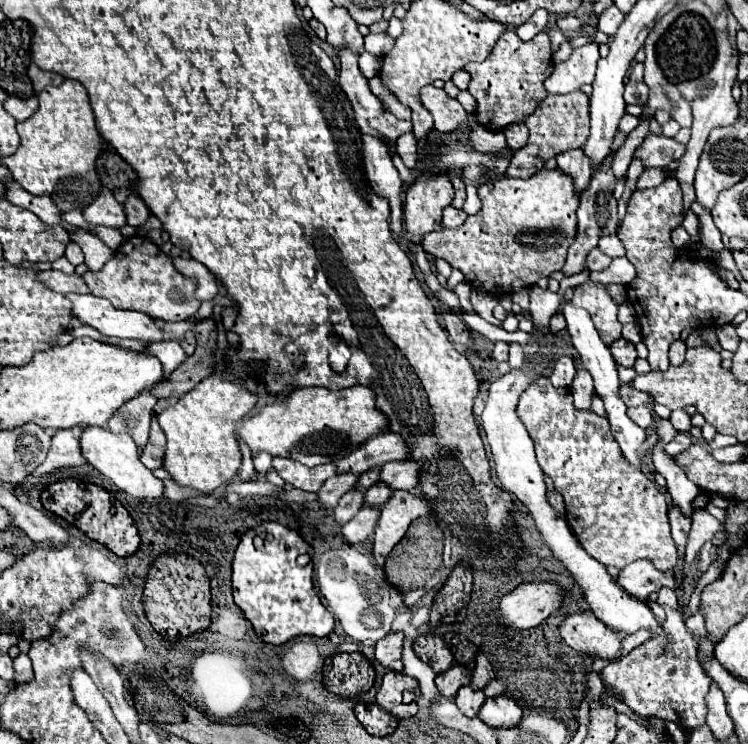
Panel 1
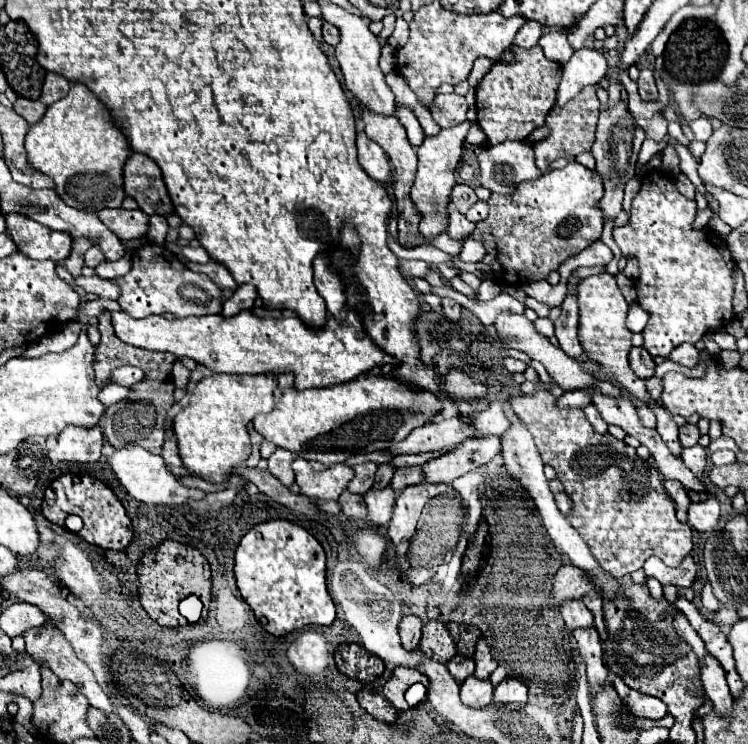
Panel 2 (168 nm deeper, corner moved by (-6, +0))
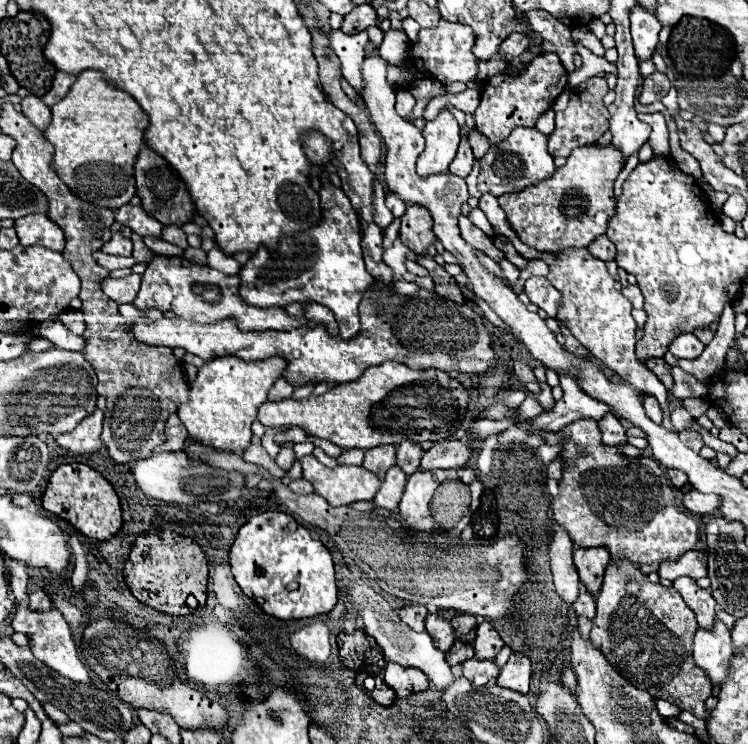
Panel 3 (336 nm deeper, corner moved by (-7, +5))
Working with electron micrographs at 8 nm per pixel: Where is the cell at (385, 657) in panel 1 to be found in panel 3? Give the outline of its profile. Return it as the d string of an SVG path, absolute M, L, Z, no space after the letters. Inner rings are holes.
M407 604L399 610L399 616L405 624L409 624L413 630L421 632L425 630L425 616L427 616L427 608L419 606L419 604Z

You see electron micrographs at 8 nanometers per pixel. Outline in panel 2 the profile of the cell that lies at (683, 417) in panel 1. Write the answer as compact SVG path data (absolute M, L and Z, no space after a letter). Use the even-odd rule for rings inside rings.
M684 423L684 425L680 427L680 443L682 443L682 447L692 447L692 445L696 445L696 443L698 443L698 437L700 437L700 431L698 431L696 425Z

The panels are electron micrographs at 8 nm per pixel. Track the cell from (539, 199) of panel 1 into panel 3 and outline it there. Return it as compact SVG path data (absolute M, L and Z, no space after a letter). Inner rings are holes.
M613 144L579 146L567 158L563 168L557 168L549 180L529 186L523 192L505 194L499 206L505 210L511 228L523 244L539 252L561 252L565 248L585 248L597 236L605 234L609 220L615 216L613 184L625 166L625 158Z

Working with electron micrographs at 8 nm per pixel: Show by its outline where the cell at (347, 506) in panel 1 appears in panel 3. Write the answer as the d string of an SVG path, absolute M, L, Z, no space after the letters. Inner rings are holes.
M403 440L397 446L397 466L403 468L403 472L407 472L411 476L419 468L419 462L421 462L423 454L425 454L425 448L421 444Z

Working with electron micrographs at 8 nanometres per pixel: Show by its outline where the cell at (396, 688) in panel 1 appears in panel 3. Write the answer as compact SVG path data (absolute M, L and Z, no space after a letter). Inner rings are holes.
M389 662L385 666L385 674L383 674L383 680L389 688L395 690L395 694L399 698L403 696L409 696L409 694L415 694L415 692L423 692L429 684L427 684L427 678L423 676L423 672L419 672L417 668L405 668L405 666L399 666L395 662Z

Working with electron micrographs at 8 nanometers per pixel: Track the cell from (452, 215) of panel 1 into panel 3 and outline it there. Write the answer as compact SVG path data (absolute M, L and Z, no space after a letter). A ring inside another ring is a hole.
M461 216L461 218L459 218L459 228L461 228L461 236L463 236L473 248L481 250L485 256L489 256L489 258L493 258L493 260L497 260L497 262L499 262L501 258L505 258L503 252L493 246L493 240L487 238L467 216Z

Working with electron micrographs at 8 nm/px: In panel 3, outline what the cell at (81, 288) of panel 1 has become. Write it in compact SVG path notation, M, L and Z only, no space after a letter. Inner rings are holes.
M131 274L123 278L107 278L103 280L101 288L117 304L133 304L141 288L141 274Z

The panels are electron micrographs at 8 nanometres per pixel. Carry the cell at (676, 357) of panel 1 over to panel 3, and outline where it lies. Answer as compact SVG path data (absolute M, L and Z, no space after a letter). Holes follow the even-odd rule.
M681 334L677 336L671 344L669 344L669 352L675 356L675 358L697 358L701 356L703 352L703 344L693 336L693 334Z

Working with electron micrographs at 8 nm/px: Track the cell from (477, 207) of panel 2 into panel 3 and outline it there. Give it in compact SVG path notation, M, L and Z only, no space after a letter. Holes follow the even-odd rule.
M475 208L471 214L469 214L469 218L471 218L471 222L475 222L489 238L495 238L495 232L493 232L493 226L489 224L489 220L487 220L487 216L481 212L481 208Z

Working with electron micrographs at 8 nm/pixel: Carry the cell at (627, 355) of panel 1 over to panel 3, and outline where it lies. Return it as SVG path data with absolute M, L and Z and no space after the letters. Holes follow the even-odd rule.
M653 358L653 360L647 360L647 362L645 362L645 366L647 366L649 370L653 370L653 372L659 376L659 380L667 386L667 390L671 390L671 388L673 388L671 366L669 366L663 358Z

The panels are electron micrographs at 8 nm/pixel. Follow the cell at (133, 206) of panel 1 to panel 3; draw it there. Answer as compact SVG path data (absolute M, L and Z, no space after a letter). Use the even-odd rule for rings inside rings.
M165 226L161 238L171 242L171 244L175 244L175 246L179 246L181 250L187 250L187 246L189 246L187 244L187 234L181 228L177 228L177 226Z

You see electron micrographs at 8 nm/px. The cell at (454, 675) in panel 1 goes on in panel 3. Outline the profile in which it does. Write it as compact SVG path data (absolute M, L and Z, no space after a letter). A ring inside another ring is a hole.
M457 640L457 642L453 644L453 648L447 652L447 662L449 662L451 666L463 664L463 662L469 660L469 658L473 658L473 646L469 646L469 644L461 642L461 640Z

